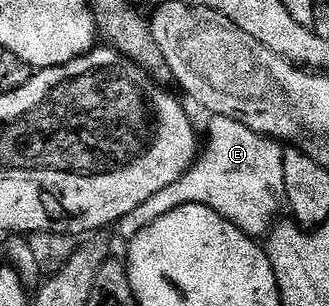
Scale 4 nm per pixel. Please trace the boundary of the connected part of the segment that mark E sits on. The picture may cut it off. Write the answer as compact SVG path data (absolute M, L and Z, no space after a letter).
M213 115L210 120L209 143L207 146L205 143L203 154L193 167L119 221L118 230L124 239L133 239L164 214L186 204L206 205L215 209L246 236L262 238L273 229L276 216L286 200L286 152L282 150L283 145L260 135L233 116Z

